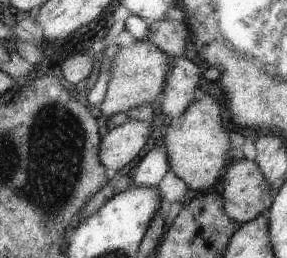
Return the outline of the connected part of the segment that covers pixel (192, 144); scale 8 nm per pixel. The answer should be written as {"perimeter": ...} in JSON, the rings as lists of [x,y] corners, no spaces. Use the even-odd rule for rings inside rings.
{"perimeter":[[[202,94],[196,102],[188,104],[188,108],[182,112],[178,120],[172,122],[172,126],[164,134],[164,150],[166,160],[170,166],[170,172],[182,180],[190,192],[200,194],[214,186],[214,182],[222,176],[226,164],[228,164],[228,126],[220,118],[222,108],[214,98],[208,94]]]}

